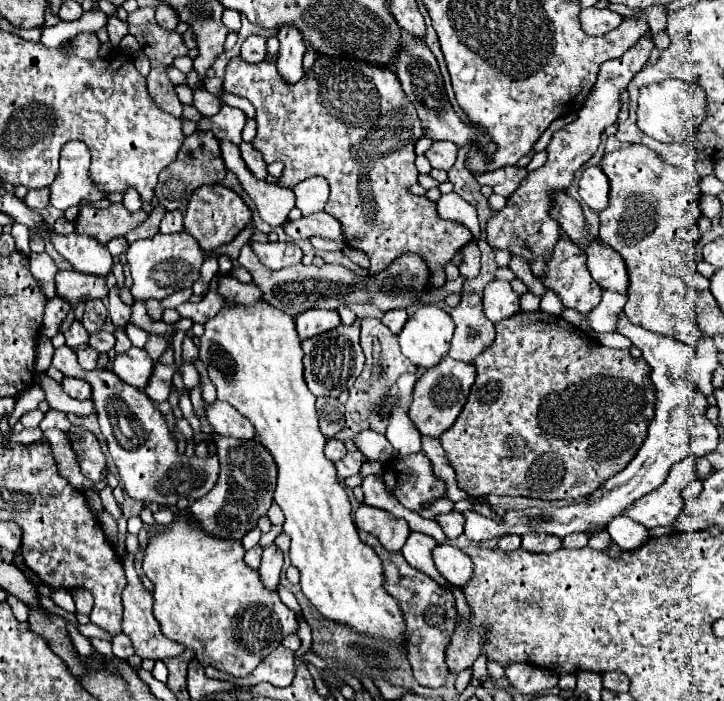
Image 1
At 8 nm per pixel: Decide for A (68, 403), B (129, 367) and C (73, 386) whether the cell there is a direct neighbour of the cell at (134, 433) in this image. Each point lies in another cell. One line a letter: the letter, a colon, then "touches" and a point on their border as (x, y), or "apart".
A: touches (93, 406)
B: touches (125, 382)
C: touches (85, 381)

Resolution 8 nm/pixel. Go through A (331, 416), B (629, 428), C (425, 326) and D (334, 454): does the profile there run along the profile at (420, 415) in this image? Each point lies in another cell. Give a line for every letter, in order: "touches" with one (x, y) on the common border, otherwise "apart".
A: apart
B: touches (464, 403)
C: touches (435, 365)
D: apart

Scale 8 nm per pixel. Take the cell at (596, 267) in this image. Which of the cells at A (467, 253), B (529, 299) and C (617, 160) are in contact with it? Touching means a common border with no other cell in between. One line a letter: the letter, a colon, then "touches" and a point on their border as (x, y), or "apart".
A: apart
B: apart
C: touches (621, 257)

